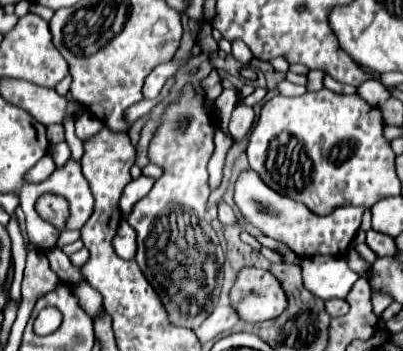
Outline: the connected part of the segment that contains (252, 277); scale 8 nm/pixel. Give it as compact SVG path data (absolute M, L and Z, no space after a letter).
M243 268L231 288L231 304L245 322L277 318L287 308L287 296L279 280L259 268Z

